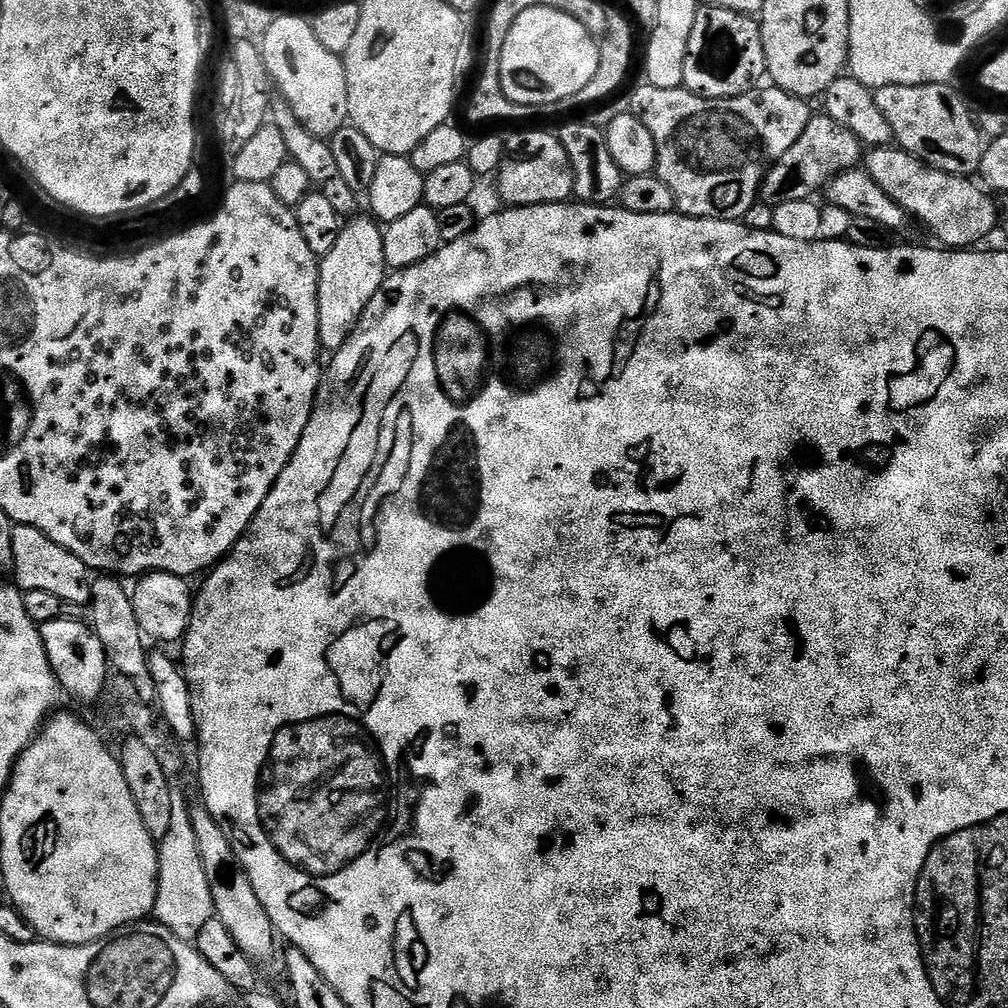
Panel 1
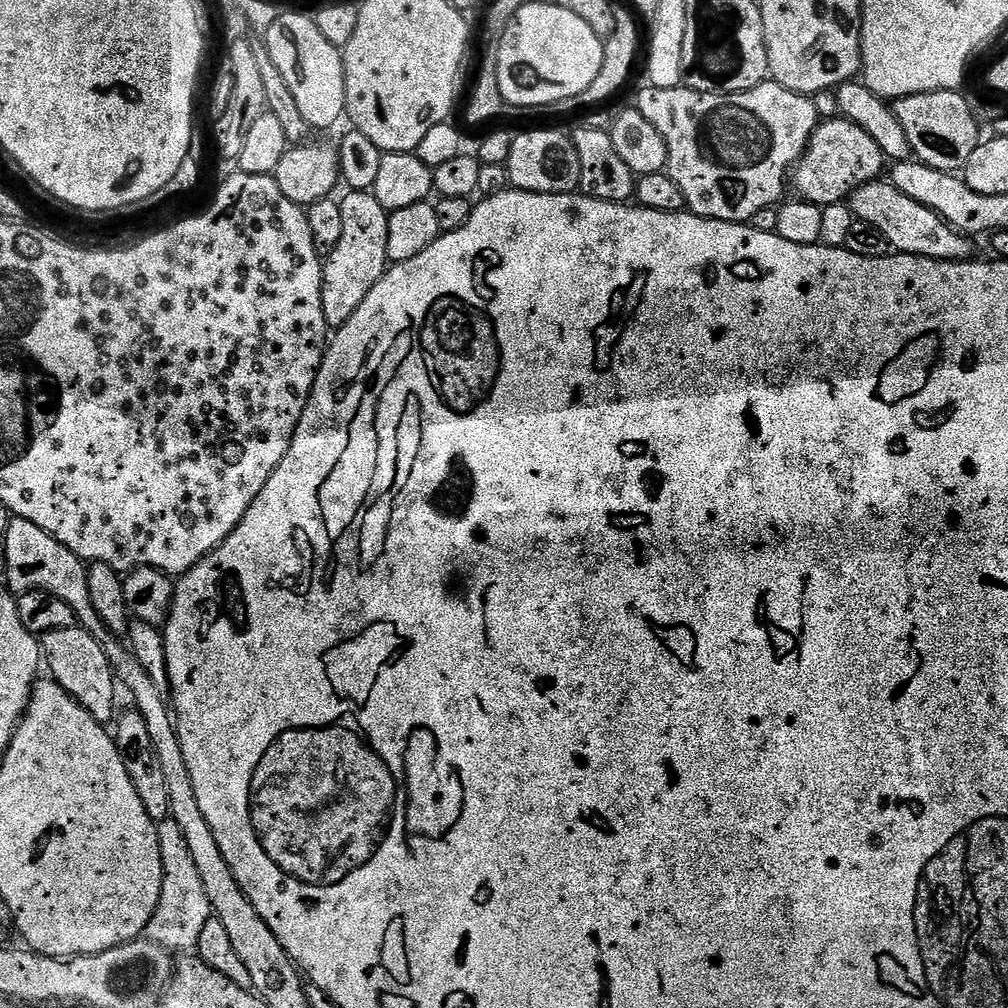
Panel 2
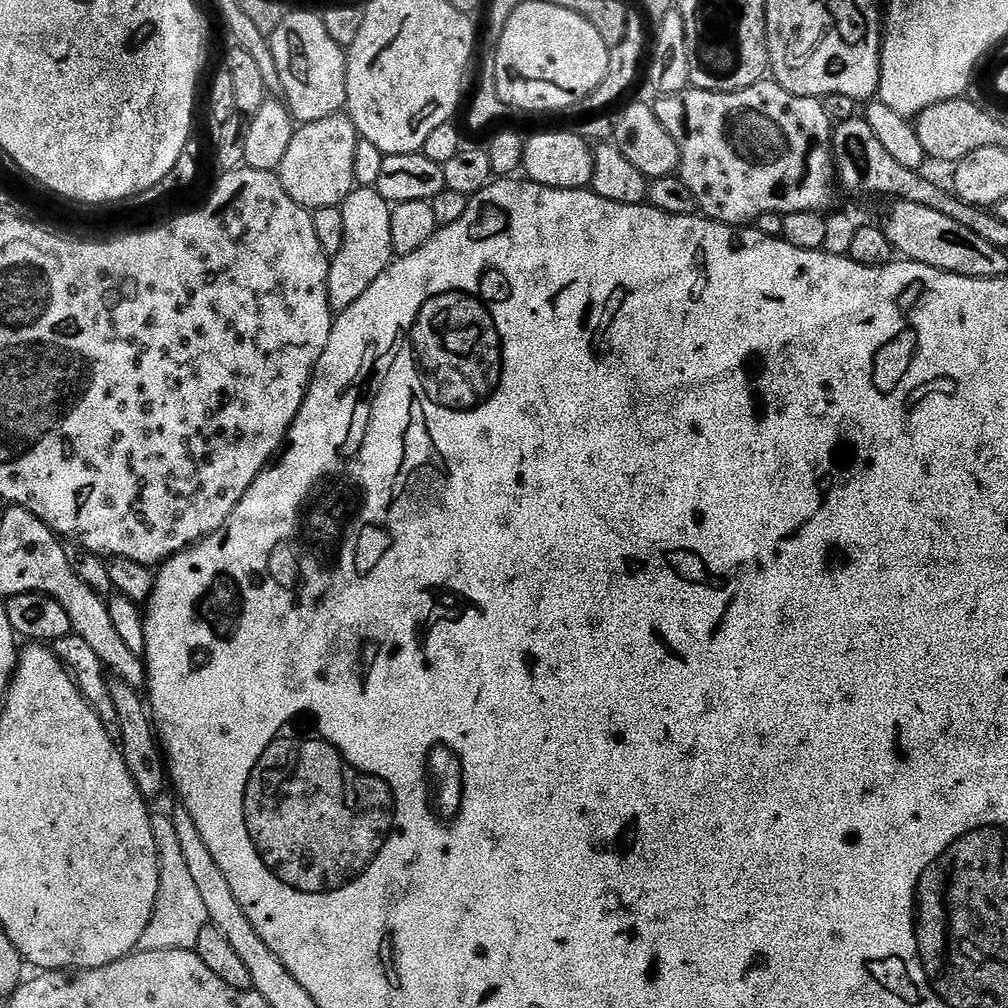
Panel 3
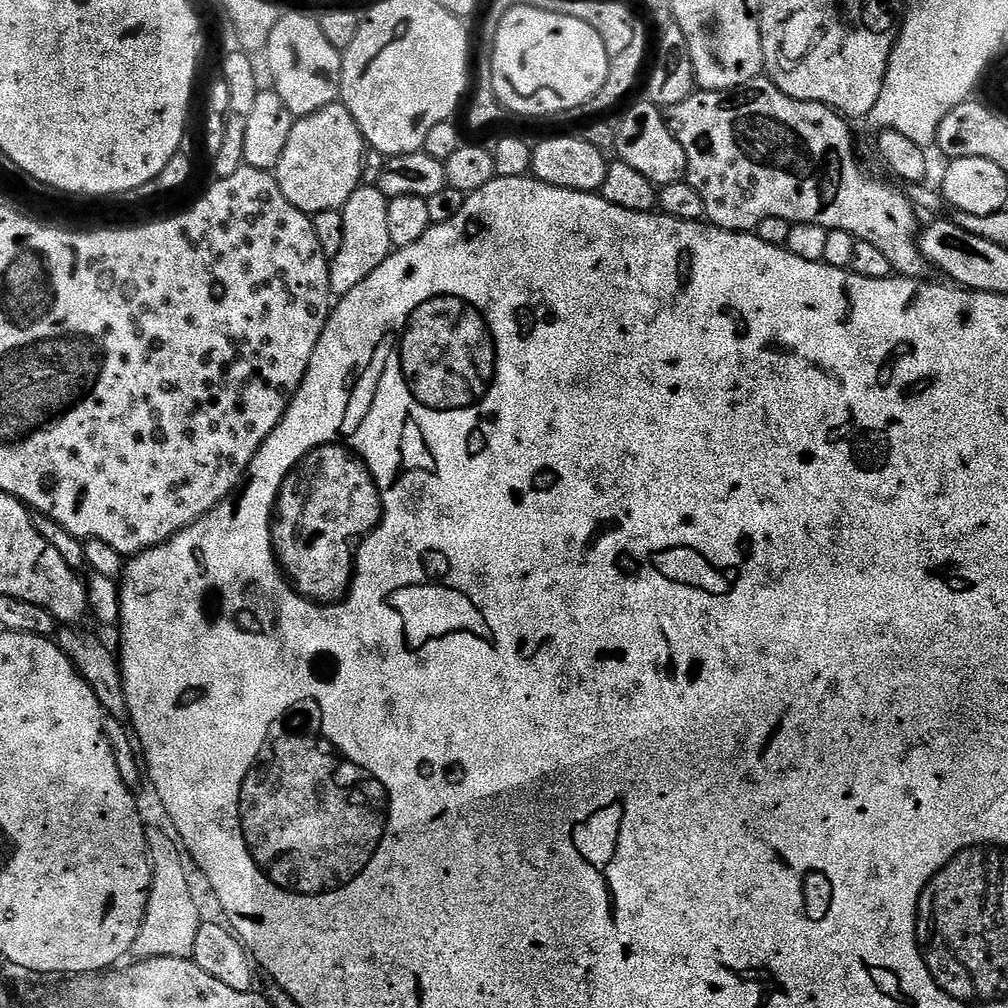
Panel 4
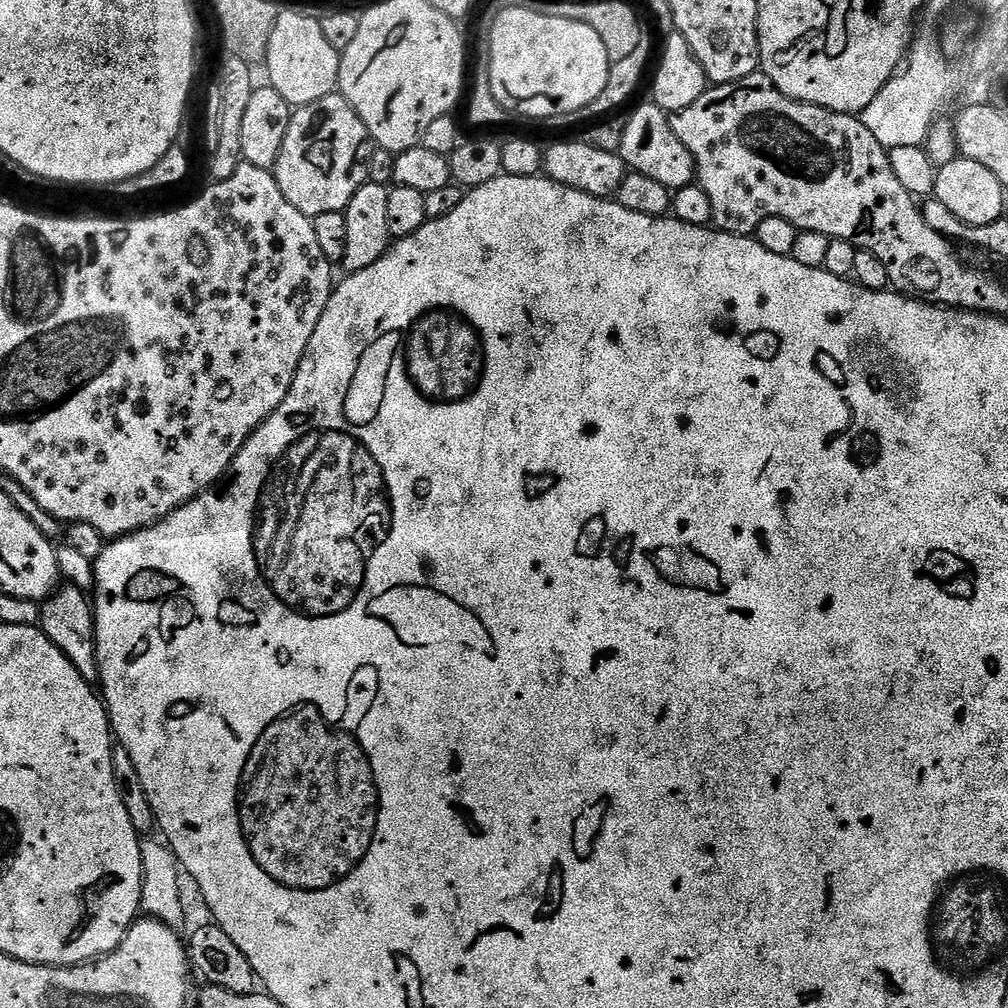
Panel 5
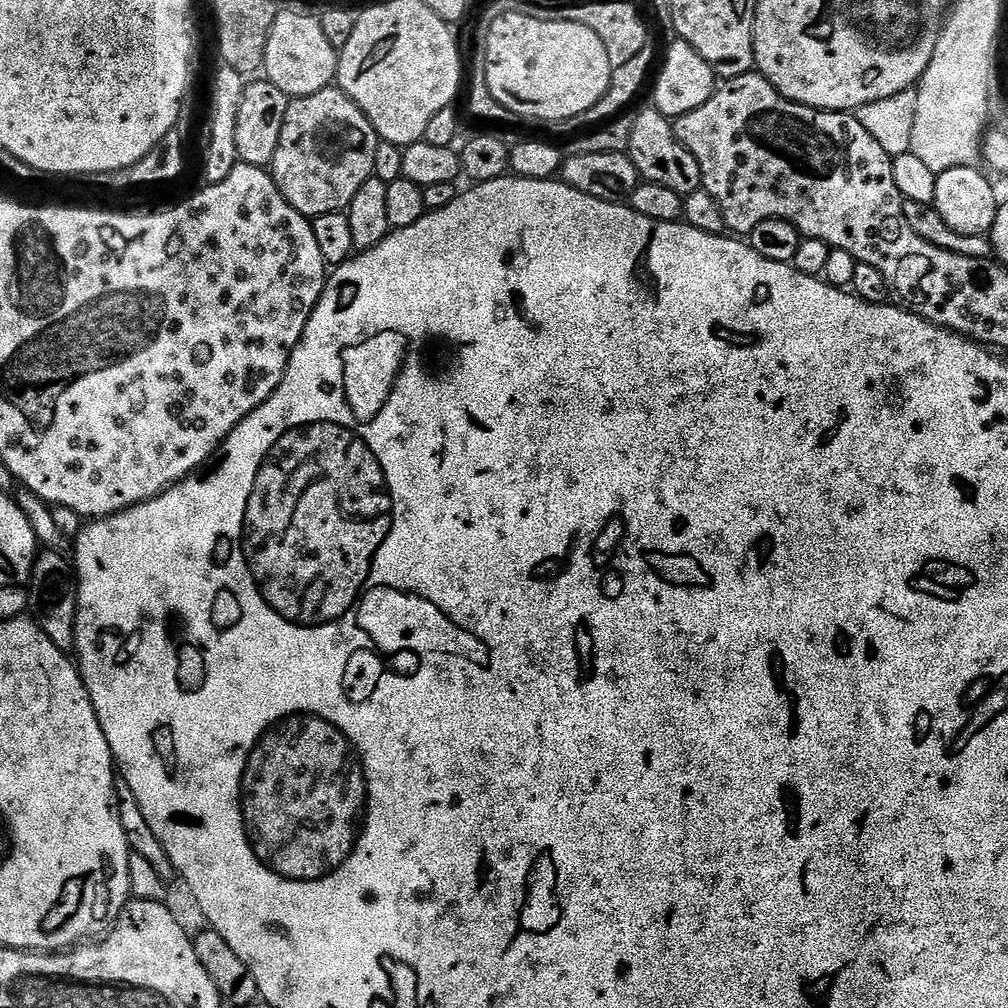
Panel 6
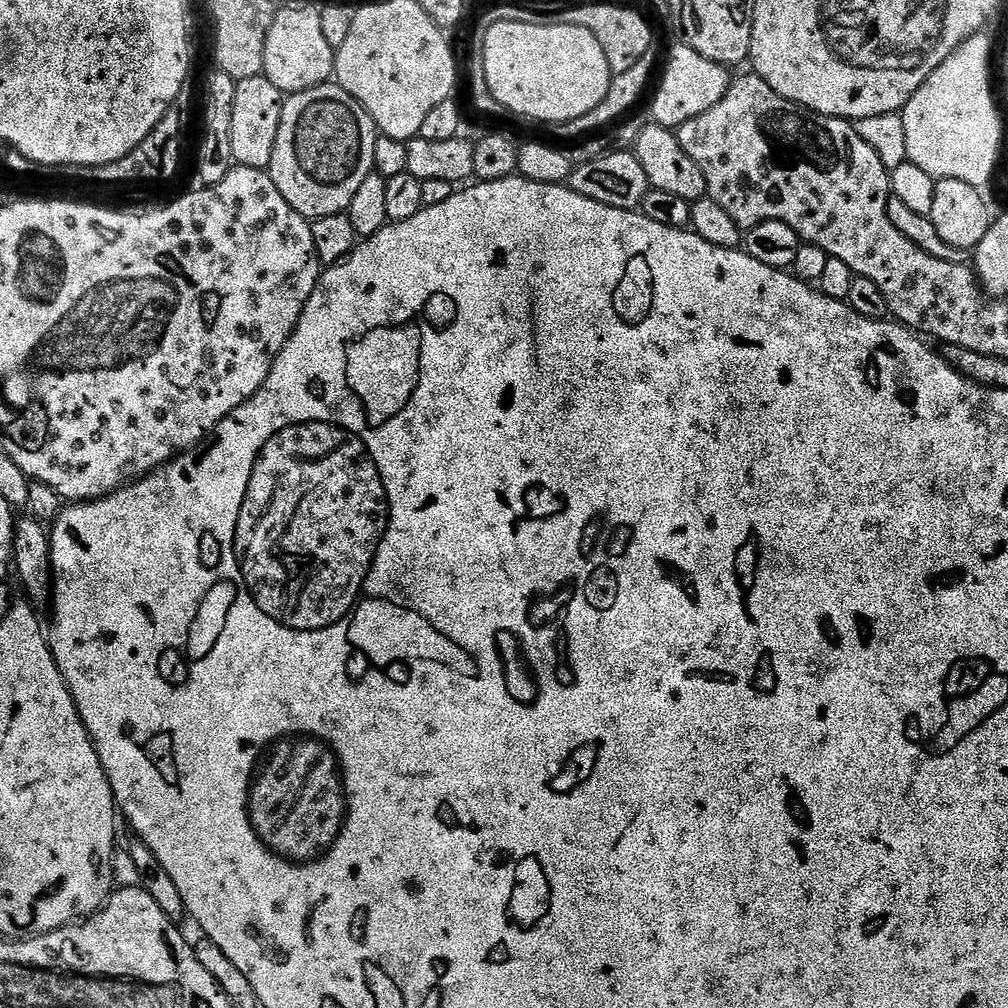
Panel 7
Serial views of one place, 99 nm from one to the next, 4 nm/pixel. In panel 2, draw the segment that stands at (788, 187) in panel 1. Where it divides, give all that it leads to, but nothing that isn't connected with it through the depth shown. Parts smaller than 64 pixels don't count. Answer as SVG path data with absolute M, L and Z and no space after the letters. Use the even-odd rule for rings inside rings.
M843 118L835 119L821 119L817 123L806 150L790 173L791 187L796 187L795 195L819 208L845 203L858 186L881 179L886 172L886 158L878 142L874 142L862 126Z

